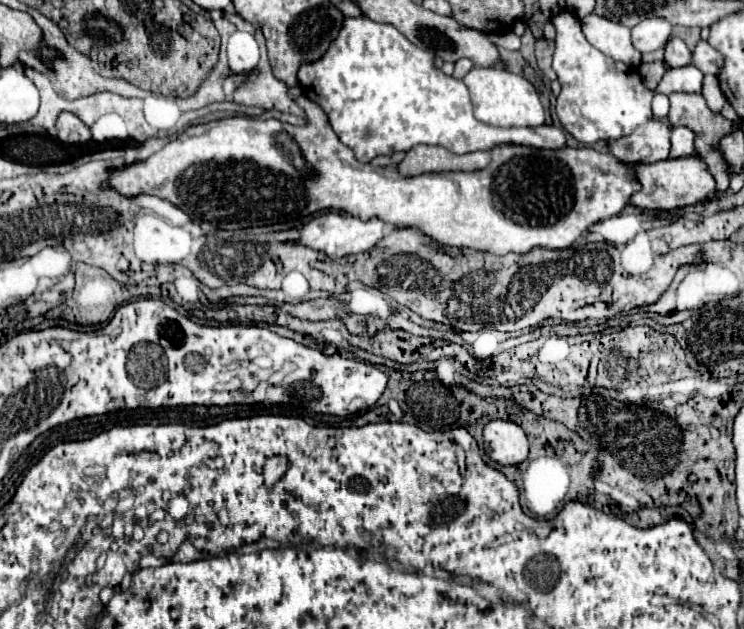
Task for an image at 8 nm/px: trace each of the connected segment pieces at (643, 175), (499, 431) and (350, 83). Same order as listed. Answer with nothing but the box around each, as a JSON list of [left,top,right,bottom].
[[630,159,716,211],[484,421,528,465],[298,17,566,163]]

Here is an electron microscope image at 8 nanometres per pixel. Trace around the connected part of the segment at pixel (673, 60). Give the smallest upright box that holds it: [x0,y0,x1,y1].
[664,37,692,67]

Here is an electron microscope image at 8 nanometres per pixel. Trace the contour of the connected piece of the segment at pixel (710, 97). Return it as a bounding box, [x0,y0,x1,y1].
[702,75,726,113]

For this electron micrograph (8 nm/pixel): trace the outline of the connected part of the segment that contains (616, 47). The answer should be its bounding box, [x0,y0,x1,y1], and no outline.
[580,13,642,67]

